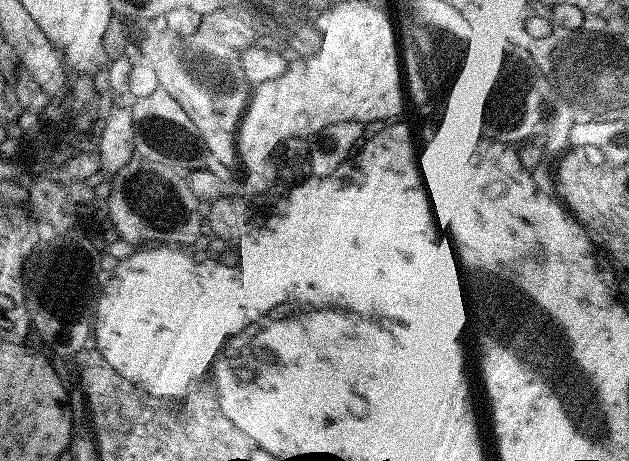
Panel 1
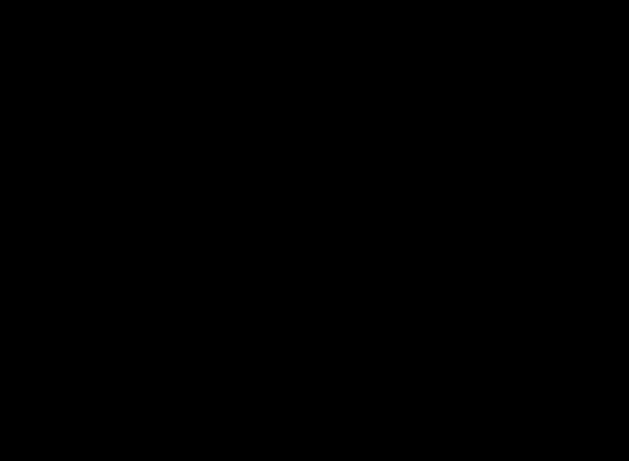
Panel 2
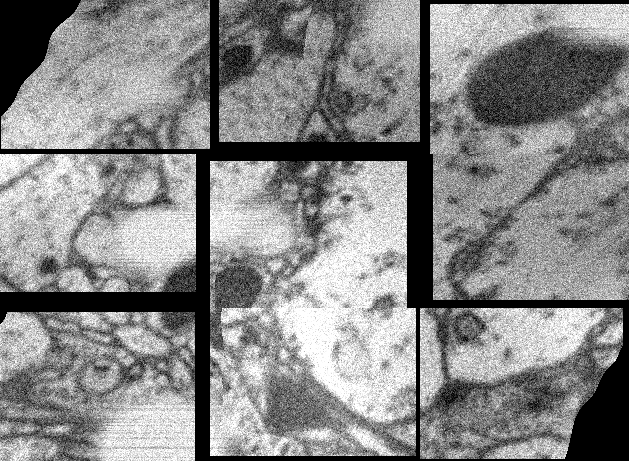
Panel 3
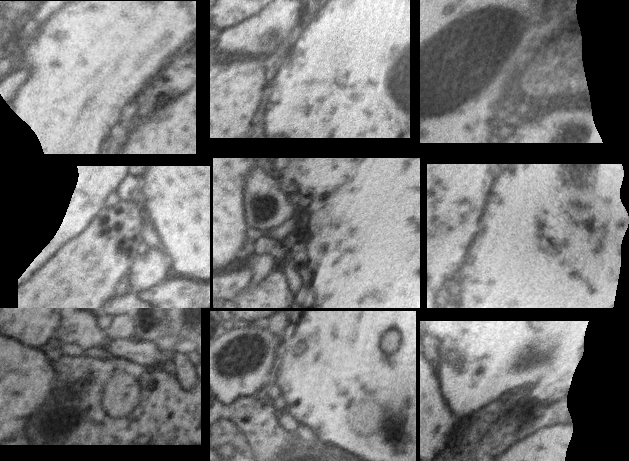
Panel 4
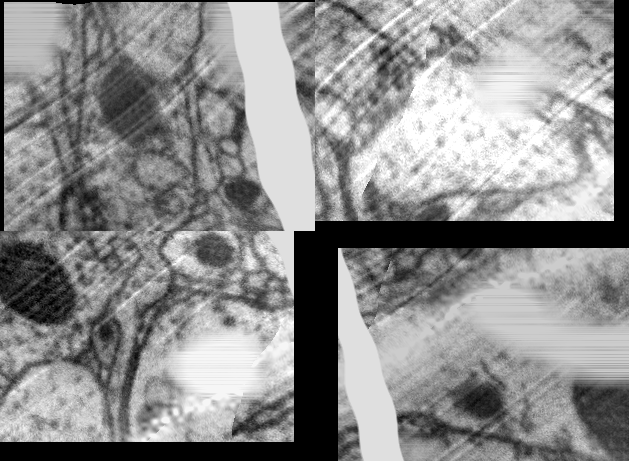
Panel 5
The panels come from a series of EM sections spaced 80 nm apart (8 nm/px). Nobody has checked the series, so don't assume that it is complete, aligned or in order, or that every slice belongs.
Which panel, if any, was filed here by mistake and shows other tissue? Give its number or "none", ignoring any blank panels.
none

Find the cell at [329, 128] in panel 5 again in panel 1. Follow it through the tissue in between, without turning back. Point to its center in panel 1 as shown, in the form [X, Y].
[261, 65]

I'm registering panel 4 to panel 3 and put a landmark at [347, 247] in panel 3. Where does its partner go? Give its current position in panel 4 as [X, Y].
[347, 285]

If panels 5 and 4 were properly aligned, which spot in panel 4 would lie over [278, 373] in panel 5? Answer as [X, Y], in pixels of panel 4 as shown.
[406, 321]

